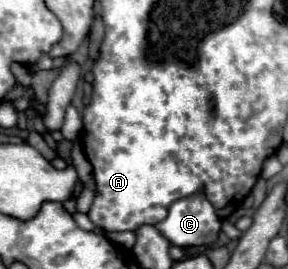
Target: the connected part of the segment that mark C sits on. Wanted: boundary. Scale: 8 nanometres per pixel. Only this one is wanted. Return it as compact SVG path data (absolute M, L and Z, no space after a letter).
M204 195L178 199L156 229L176 247L212 247L218 241L222 221Z

